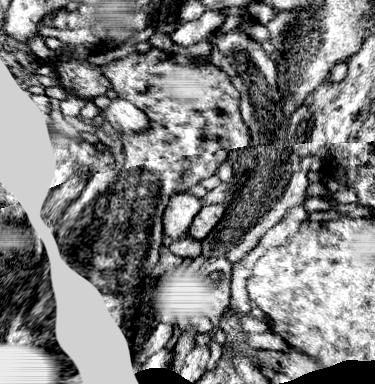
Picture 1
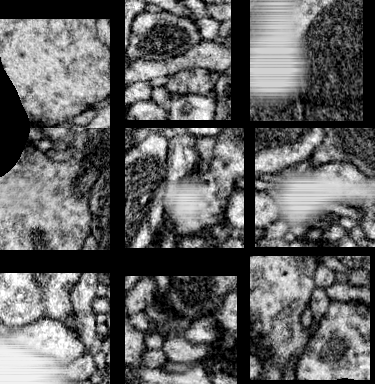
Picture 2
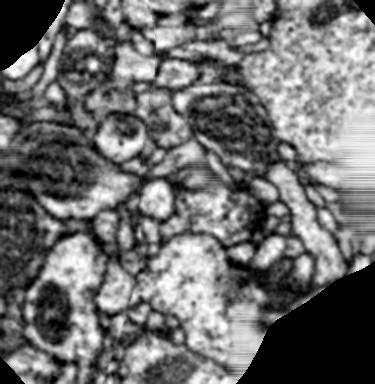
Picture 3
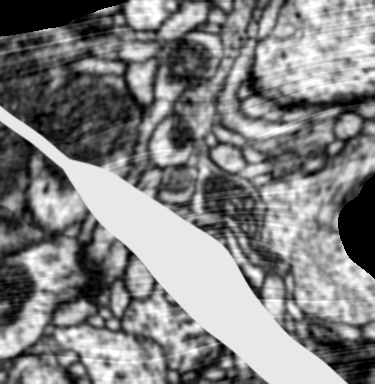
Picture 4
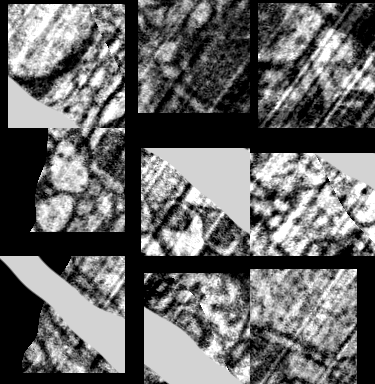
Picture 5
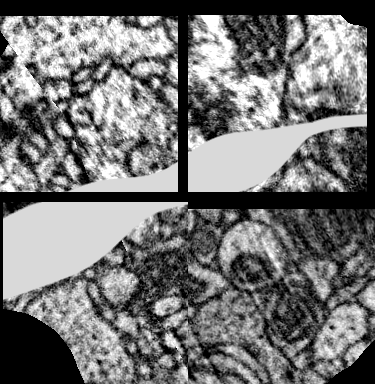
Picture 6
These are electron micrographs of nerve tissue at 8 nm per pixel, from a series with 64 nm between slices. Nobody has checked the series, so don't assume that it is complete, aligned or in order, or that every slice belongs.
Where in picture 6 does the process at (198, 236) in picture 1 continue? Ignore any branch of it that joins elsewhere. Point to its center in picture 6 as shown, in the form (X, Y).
(161, 307)

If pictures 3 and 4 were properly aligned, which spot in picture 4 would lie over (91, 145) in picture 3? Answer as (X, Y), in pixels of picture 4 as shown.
(150, 131)

